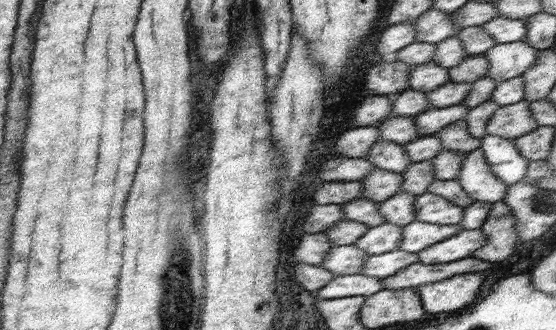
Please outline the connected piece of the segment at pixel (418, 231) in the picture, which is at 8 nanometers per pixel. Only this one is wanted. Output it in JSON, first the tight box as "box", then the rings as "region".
{"box":[399,220,463,253],"region":[[[417,220],[402,227],[403,239],[401,239],[399,248],[414,253],[421,252],[437,242],[451,239],[451,236],[455,236],[463,230],[461,223],[454,224],[454,226],[438,226],[438,224]]]}

